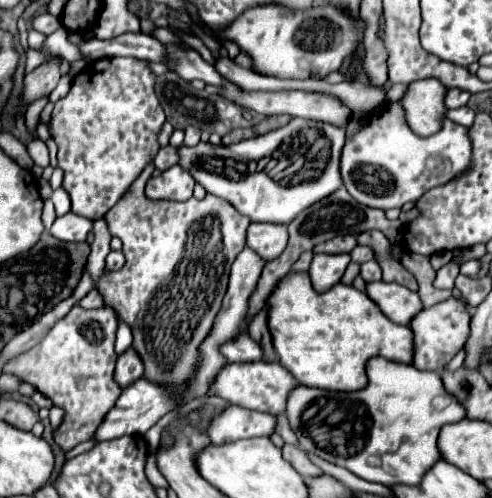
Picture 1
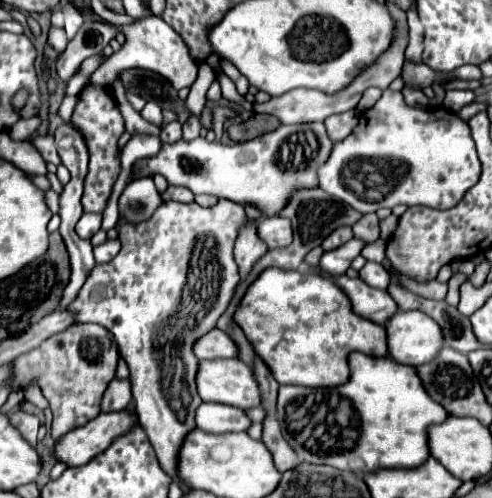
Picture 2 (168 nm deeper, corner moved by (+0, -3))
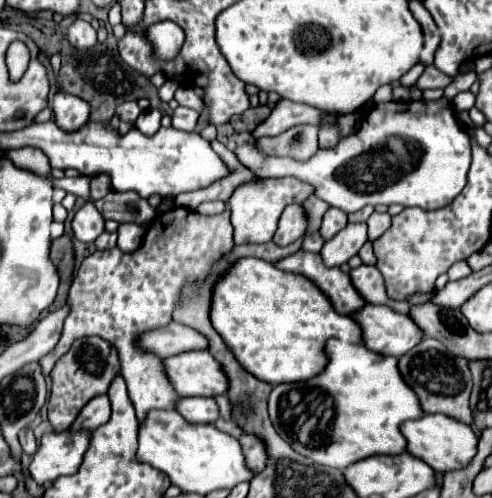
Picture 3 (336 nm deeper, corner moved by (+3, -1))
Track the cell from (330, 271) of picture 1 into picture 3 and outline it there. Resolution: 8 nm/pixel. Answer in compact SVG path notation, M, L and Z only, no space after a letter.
M349 223L335 237L331 237L331 241L327 241L323 245L321 257L327 267L339 267L339 265L347 263L353 255L357 255L365 241L367 241L367 225Z

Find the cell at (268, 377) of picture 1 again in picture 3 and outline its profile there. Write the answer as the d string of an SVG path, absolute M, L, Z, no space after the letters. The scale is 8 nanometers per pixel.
M207 351L179 353L163 359L163 371L181 397L225 395L227 377Z

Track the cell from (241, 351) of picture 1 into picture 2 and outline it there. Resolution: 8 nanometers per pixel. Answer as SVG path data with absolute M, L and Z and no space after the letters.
M214 329L196 341L194 355L198 359L236 359L238 345L230 339L230 335Z

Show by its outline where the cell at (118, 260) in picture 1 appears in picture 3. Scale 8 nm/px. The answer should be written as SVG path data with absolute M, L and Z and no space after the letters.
M105 231L95 239L97 249L111 249L111 247L115 247L115 243L117 243L117 233L107 233Z

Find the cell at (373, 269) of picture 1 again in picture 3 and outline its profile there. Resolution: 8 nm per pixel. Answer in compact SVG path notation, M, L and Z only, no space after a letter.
M361 265L357 269L351 269L351 283L359 291L359 295L365 299L365 303L373 305L387 305L393 311L399 311L403 315L409 315L409 303L405 301L393 301L385 293L383 277L373 265Z

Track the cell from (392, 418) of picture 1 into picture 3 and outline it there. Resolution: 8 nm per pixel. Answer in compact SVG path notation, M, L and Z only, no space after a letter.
M329 339L325 343L325 353L327 353L327 369L323 369L323 373L307 379L307 381L297 381L297 383L281 383L281 385L275 385L271 395L269 395L269 417L271 417L271 423L275 425L275 431L297 451L301 453L303 457L309 457L313 463L317 465L325 465L325 467L337 467L337 469L345 469L349 465L353 465L355 461L361 461L365 457L371 457L375 453L381 453L381 455L397 455L397 453L403 453L405 451L405 437L401 435L401 429L399 425L407 419L417 419L423 415L421 411L421 405L415 397L415 393L405 385L405 381L401 379L399 375L399 369L397 369L397 359L395 357L385 357L385 355L379 355L375 351L369 351L365 349L361 343L353 345L353 343L341 343L339 339Z

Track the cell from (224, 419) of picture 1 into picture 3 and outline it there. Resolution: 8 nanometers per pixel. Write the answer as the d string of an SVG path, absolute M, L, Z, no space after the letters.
M183 397L175 409L191 423L215 423L219 417L219 407L211 397Z

